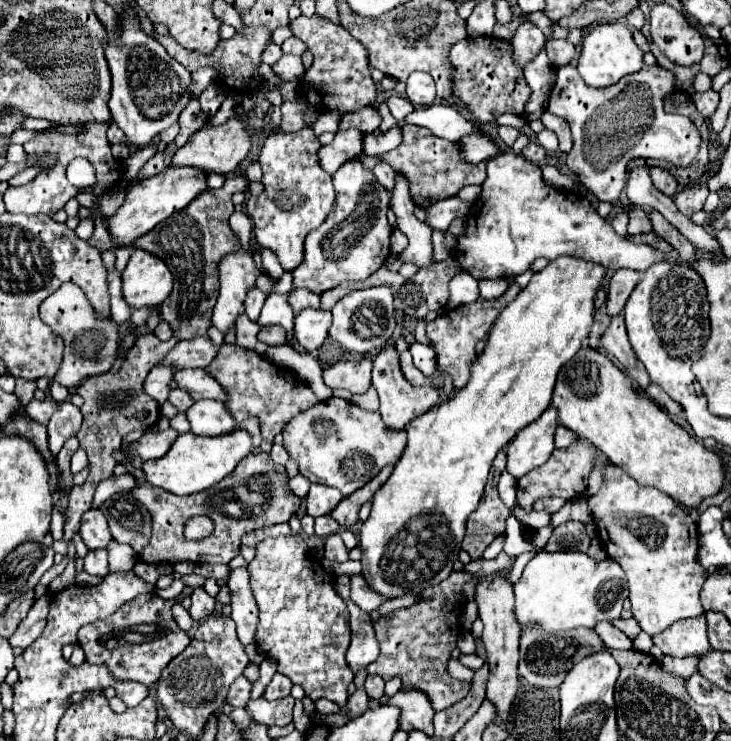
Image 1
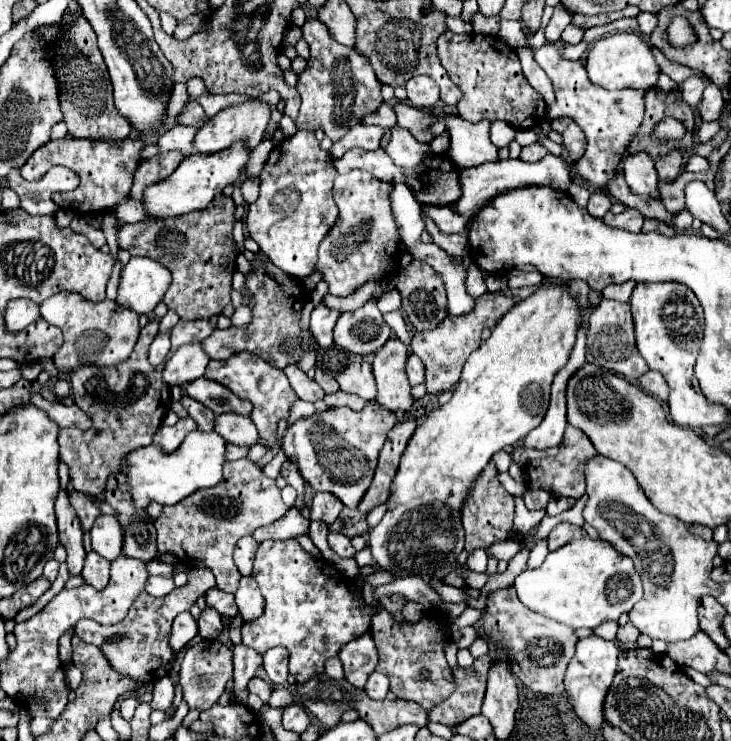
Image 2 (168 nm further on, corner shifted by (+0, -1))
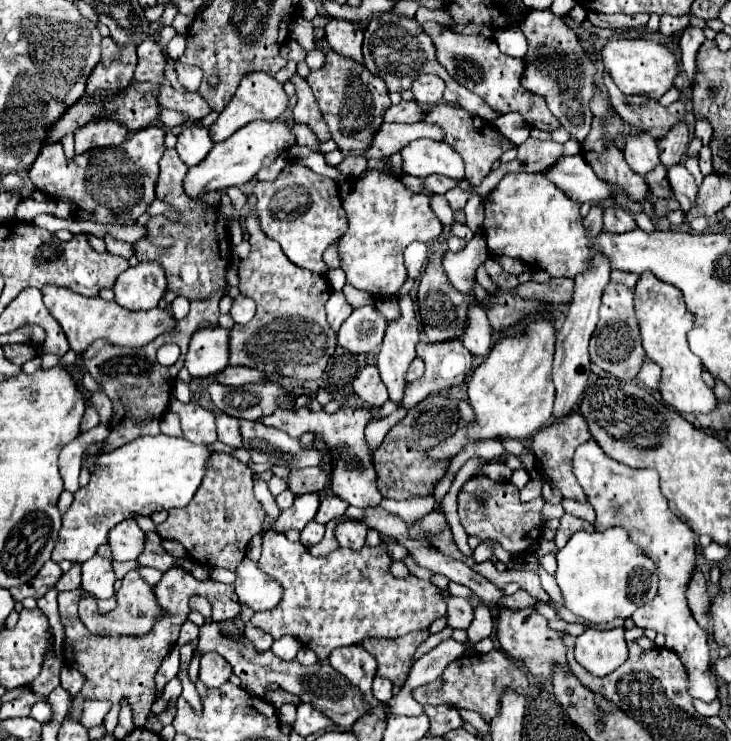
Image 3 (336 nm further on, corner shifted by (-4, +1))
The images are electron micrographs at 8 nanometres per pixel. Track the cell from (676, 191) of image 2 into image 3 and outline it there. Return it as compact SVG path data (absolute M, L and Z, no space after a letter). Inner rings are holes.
M658 164L652 172L646 174L646 184L656 198L670 198L672 196L672 190L670 190L670 184L666 178L666 168L662 164Z

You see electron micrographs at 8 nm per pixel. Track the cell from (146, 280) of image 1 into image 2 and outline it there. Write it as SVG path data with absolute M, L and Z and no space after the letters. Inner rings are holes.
M132 256L122 268L116 302L136 314L152 314L152 310L164 298L170 282L172 276L168 268L152 258Z

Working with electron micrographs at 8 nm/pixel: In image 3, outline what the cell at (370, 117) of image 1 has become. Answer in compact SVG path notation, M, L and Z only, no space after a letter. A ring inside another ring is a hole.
M402 102L398 106L390 106L384 114L386 122L422 122L426 116L426 108L418 106L418 102Z

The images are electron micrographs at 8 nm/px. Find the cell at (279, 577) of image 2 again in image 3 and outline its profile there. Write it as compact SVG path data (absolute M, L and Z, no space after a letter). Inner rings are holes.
M268 530L262 540L262 556L258 560L258 566L266 574L282 582L284 596L276 608L268 612L256 612L252 616L252 624L272 634L274 638L282 638L288 634L296 636L306 648L316 652L318 660L324 660L338 646L352 646L362 642L364 638L398 638L408 632L426 630L434 620L446 616L446 604L442 600L442 594L430 580L420 580L412 574L408 574L406 578L394 578L390 574L390 564L392 558L384 542L376 548L338 548L324 558L314 558L300 542L290 542L282 532Z

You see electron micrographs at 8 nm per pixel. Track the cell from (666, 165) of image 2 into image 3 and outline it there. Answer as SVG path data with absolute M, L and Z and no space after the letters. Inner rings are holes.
M678 122L678 126L672 126L664 138L658 140L658 150L660 150L660 162L664 166L672 166L682 162L686 148L690 142L690 130L686 122Z

